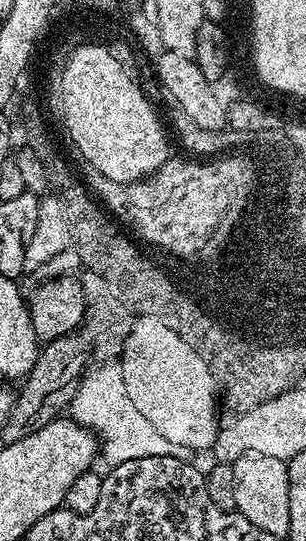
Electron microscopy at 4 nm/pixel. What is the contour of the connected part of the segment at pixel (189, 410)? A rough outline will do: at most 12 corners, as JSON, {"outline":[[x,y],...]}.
{"outline":[[139,316],[121,363],[133,406],[192,450],[217,431],[217,385],[190,340]]}

